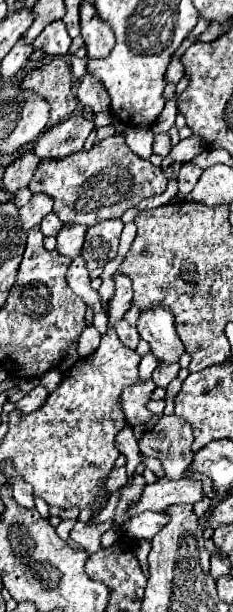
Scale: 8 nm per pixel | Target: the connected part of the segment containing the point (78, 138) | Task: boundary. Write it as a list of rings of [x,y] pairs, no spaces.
[[[70,116],[68,120],[52,126],[50,130],[46,130],[36,146],[34,146],[34,154],[40,160],[60,160],[66,158],[78,150],[82,150],[86,138],[90,136],[90,132],[94,130],[94,122],[84,118],[84,116]]]

